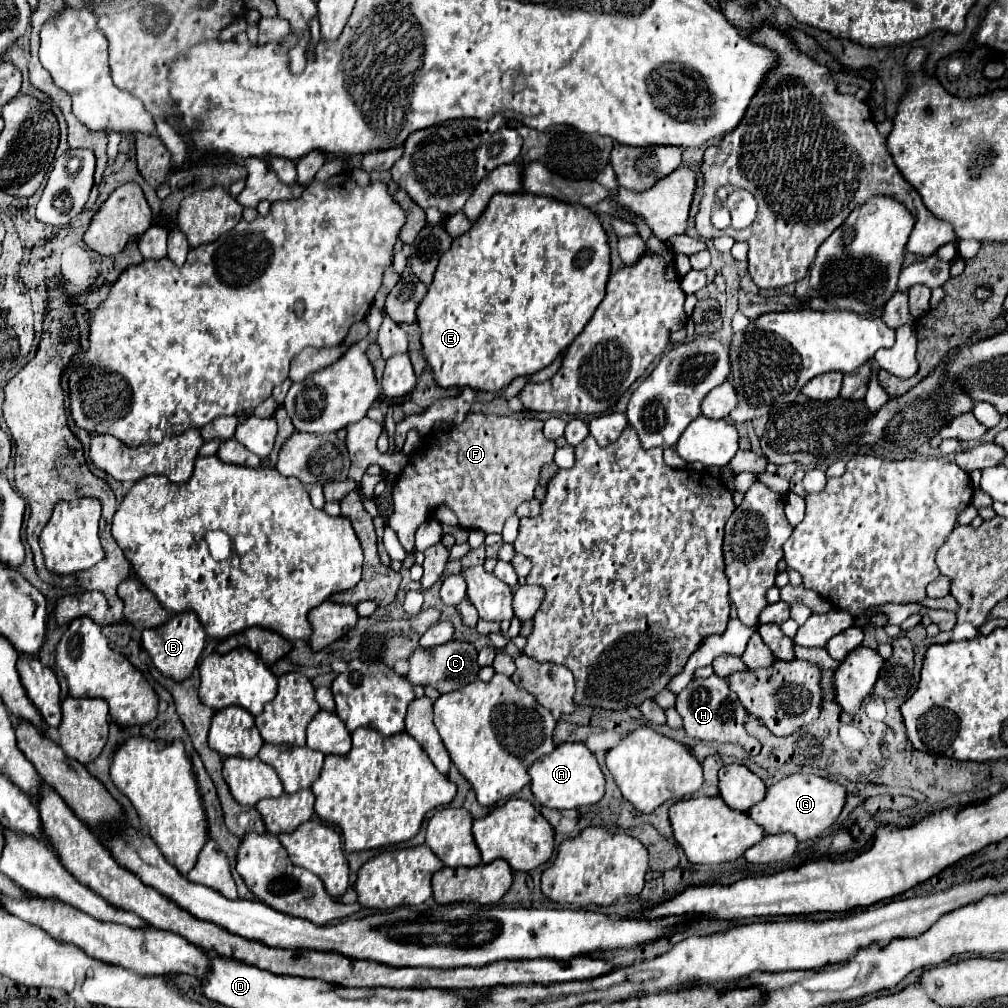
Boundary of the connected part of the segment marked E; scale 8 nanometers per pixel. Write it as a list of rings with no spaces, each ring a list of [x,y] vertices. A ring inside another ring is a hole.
[[[529,192],[495,194],[491,198],[487,210],[483,212],[483,216],[477,220],[477,224],[471,226],[471,230],[465,232],[463,236],[455,238],[449,252],[445,252],[441,256],[435,278],[429,286],[429,292],[425,294],[425,298],[421,300],[421,304],[417,308],[417,324],[421,328],[421,346],[423,346],[421,352],[423,352],[423,358],[427,360],[427,364],[431,366],[437,386],[441,386],[441,388],[469,386],[471,390],[497,392],[497,390],[509,386],[509,382],[513,378],[531,376],[533,372],[543,370],[571,344],[571,340],[579,332],[583,332],[585,324],[591,320],[593,312],[597,310],[597,306],[601,304],[601,300],[605,296],[607,280],[609,280],[609,242],[607,242],[607,234],[597,218],[597,214],[593,214],[589,208],[585,208],[581,204],[567,204],[567,202],[549,198],[549,196],[537,196],[537,194],[529,194]]]

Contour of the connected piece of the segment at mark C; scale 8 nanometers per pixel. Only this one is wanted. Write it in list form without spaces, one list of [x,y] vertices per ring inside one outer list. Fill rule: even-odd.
[[[449,640],[441,646],[431,646],[431,648],[417,648],[411,658],[409,658],[409,674],[407,680],[411,684],[421,684],[421,686],[433,686],[441,694],[453,692],[477,678],[479,664],[477,664],[477,650],[469,642],[461,640]]]

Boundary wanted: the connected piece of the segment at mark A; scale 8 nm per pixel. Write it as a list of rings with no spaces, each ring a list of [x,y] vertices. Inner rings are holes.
[[[569,742],[555,746],[549,756],[533,762],[529,768],[531,792],[541,806],[555,810],[569,810],[579,806],[595,804],[605,794],[605,778],[593,756],[593,752],[583,742]]]

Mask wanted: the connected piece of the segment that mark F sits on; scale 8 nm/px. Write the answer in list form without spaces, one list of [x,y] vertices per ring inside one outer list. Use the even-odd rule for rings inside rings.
[[[471,412],[465,418],[465,422],[451,428],[451,432],[441,434],[441,438],[437,438],[437,444],[433,448],[423,446],[417,450],[417,454],[411,454],[409,464],[397,476],[397,482],[393,488],[395,510],[387,524],[397,532],[399,542],[407,552],[413,552],[415,548],[413,546],[415,530],[427,518],[433,516],[439,504],[449,504],[455,510],[459,524],[467,530],[483,530],[485,534],[501,532],[505,520],[515,514],[517,506],[533,498],[535,486],[539,482],[539,472],[545,464],[553,462],[553,454],[555,454],[555,442],[543,436],[541,418],[523,416],[523,414],[495,416],[495,414]]]

